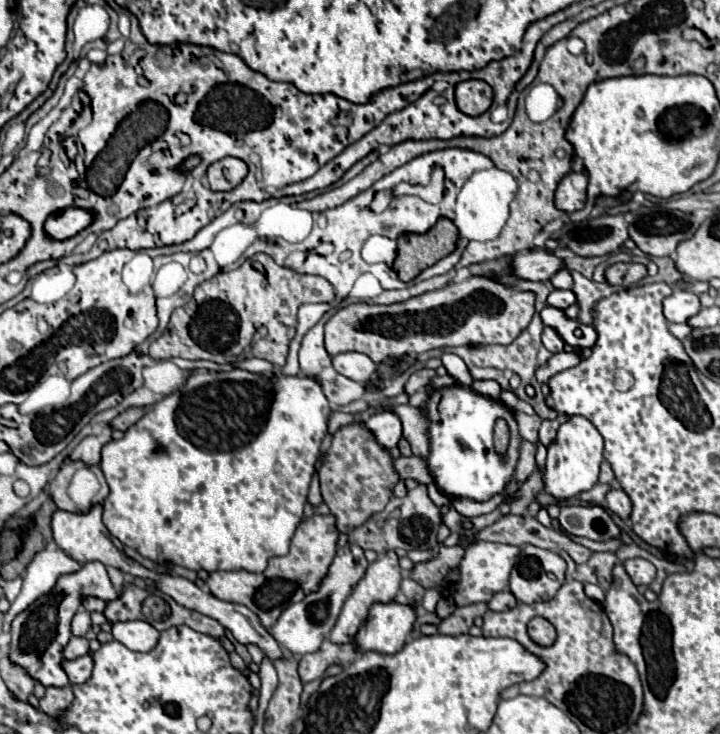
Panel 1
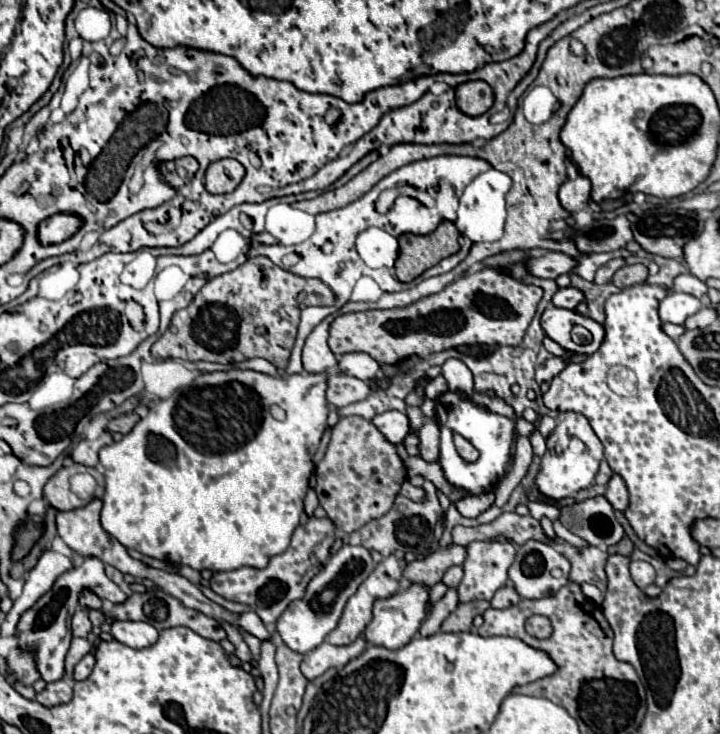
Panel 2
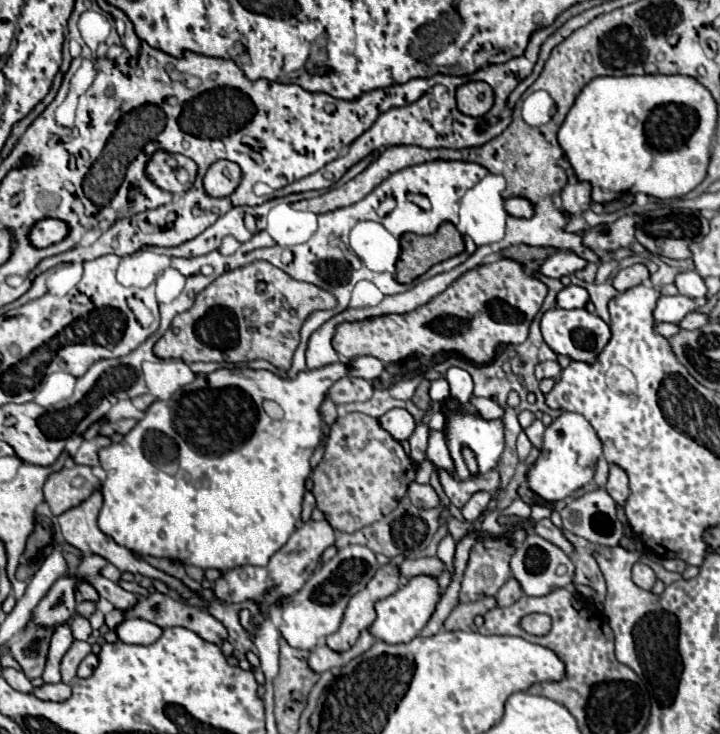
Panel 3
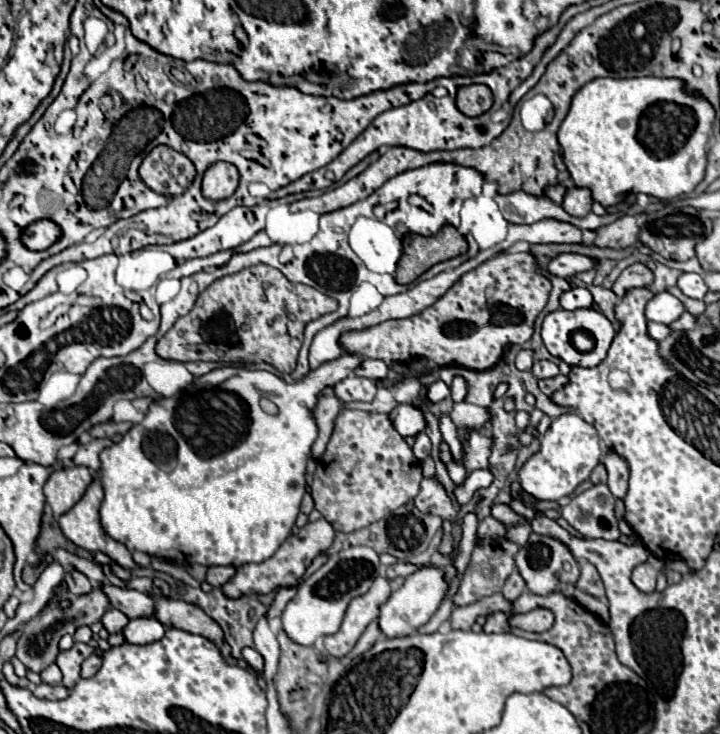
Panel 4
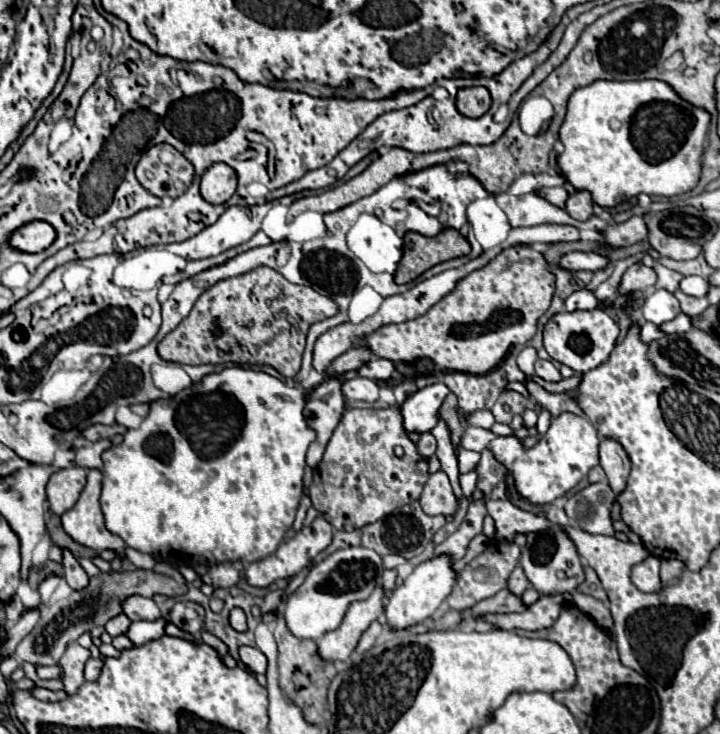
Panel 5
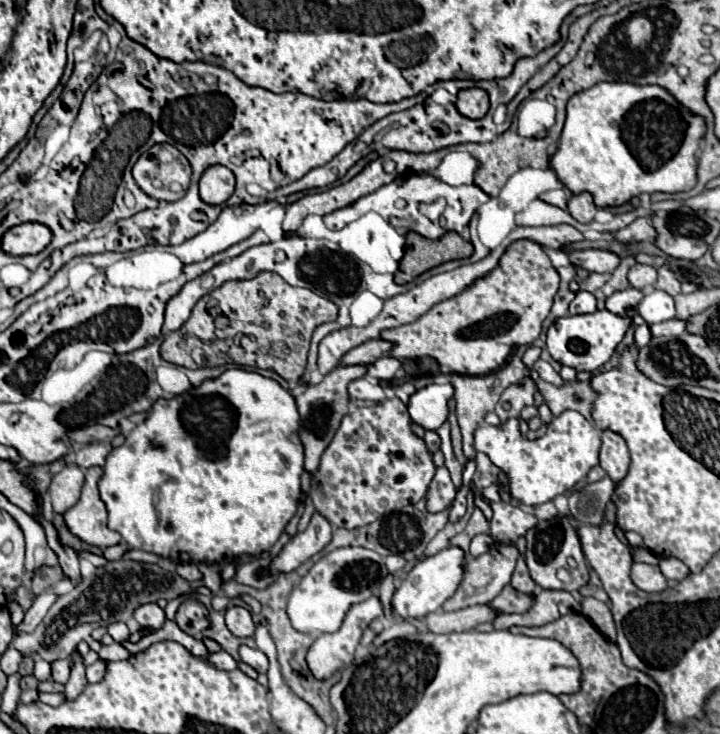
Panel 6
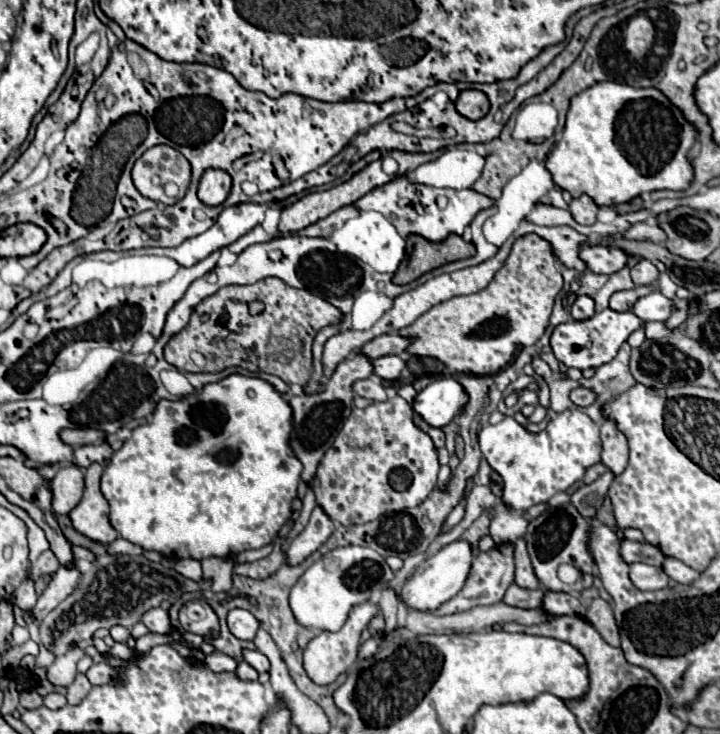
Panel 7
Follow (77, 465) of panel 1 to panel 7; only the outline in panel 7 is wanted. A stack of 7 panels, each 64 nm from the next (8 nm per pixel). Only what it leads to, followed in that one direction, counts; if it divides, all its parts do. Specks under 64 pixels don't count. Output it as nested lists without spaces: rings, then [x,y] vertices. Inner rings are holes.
[[[76,464],[64,466],[56,472],[56,476],[50,482],[52,486],[52,508],[56,514],[70,514],[74,506],[82,500],[84,494],[84,474]]]

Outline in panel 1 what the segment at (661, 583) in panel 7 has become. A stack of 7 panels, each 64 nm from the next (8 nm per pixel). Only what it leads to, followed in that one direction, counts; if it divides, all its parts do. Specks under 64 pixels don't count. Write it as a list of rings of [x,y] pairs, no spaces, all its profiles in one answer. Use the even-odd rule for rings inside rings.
[[[644,558],[626,560],[624,568],[626,568],[626,572],[630,574],[630,578],[632,578],[632,582],[636,586],[648,586],[654,580],[654,576],[656,576],[656,568]]]

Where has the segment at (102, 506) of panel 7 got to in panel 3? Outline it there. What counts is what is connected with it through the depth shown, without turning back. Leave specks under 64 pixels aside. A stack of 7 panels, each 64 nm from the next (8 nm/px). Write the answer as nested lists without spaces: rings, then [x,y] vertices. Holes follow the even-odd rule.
[[[94,490],[94,492],[90,494],[90,498],[86,498],[82,504],[78,504],[78,506],[70,508],[68,512],[64,512],[64,514],[58,518],[58,520],[60,520],[60,532],[62,532],[64,540],[70,542],[72,546],[76,546],[78,550],[82,550],[84,554],[100,554],[100,556],[104,556],[108,562],[112,562],[112,564],[114,564],[118,570],[122,570],[122,572],[132,572],[132,574],[144,574],[144,576],[148,576],[148,578],[158,578],[158,580],[166,582],[170,588],[178,590],[184,598],[188,598],[188,604],[206,608],[206,604],[200,600],[200,596],[190,594],[188,588],[186,588],[180,580],[176,580],[176,578],[172,578],[172,576],[166,576],[164,572],[152,568],[152,566],[146,564],[144,560],[138,560],[130,550],[126,550],[124,546],[118,546],[110,536],[106,536],[106,534],[98,528],[98,522],[96,522],[100,508],[102,508],[102,494],[100,494],[98,490]]]

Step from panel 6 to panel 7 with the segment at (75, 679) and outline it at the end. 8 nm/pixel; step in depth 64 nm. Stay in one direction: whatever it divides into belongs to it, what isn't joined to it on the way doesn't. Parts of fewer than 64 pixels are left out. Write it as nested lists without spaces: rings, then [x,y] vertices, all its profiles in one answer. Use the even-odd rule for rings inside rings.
[[[76,676],[74,684],[68,686],[68,694],[66,694],[68,704],[70,704],[70,706],[76,706],[78,702],[82,702],[82,698],[86,698],[86,694],[88,694],[90,690],[92,690],[90,680],[84,678],[84,676]]]

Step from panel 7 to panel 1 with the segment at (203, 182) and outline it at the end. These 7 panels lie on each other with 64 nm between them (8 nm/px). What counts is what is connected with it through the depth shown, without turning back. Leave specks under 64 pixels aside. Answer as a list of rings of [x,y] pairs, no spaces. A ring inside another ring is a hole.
[[[222,158],[208,166],[208,182],[216,192],[236,188],[248,174],[248,166],[238,158]]]

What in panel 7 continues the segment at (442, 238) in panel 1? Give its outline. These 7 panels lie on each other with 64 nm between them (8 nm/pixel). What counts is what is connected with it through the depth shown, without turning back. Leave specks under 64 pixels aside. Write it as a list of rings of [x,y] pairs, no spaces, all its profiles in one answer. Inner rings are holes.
[[[418,234],[408,236],[408,260],[400,264],[396,270],[392,282],[394,284],[408,284],[420,278],[422,274],[440,268],[448,262],[464,260],[476,254],[476,248],[472,242],[464,242],[460,236],[450,234],[444,242],[428,242],[426,238]]]

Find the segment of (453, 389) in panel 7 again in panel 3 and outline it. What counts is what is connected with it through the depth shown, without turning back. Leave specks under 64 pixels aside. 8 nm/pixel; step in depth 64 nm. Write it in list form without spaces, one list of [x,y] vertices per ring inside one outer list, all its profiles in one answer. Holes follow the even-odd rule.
[[[438,378],[438,380],[432,382],[432,386],[430,386],[430,398],[434,402],[444,402],[446,398],[450,398],[450,394],[448,394],[448,382],[444,378]],[[394,408],[380,418],[382,428],[386,428],[396,440],[408,440],[416,430],[416,420],[406,408]]]

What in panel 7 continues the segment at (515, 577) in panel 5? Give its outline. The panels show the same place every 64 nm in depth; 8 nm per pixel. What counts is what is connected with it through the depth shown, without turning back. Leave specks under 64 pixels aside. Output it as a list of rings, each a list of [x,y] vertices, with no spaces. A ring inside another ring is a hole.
[[[518,538],[518,542],[514,542],[514,560],[516,560],[516,584],[528,590],[534,590],[540,586],[534,568],[530,566],[530,556],[526,552],[526,542],[524,538]]]

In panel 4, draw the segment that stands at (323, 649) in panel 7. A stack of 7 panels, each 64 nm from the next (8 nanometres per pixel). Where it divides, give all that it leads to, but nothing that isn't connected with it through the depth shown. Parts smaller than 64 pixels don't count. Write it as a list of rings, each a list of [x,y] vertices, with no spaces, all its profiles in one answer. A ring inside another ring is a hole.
[[[376,578],[372,588],[364,596],[358,596],[350,602],[340,630],[336,634],[330,634],[324,638],[326,652],[334,658],[344,658],[354,648],[354,644],[358,642],[358,638],[362,636],[366,626],[370,622],[378,620],[378,610],[390,594],[392,594],[392,588],[390,588],[388,580]]]

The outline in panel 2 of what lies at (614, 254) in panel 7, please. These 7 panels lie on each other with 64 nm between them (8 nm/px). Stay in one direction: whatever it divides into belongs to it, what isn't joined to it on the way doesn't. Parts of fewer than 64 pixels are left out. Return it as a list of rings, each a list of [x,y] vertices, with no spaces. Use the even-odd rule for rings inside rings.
[[[546,252],[538,258],[530,258],[528,266],[538,278],[558,278],[560,274],[570,274],[578,266],[578,260],[564,252]]]

